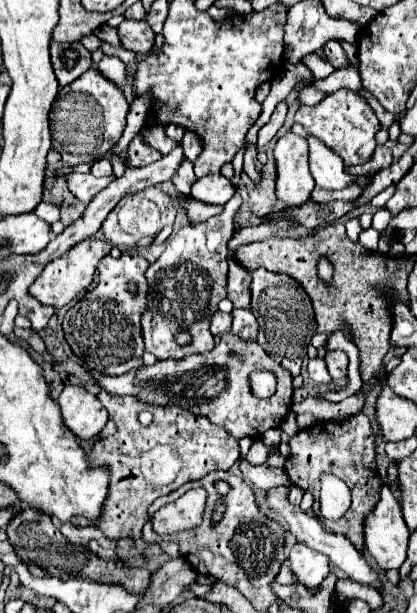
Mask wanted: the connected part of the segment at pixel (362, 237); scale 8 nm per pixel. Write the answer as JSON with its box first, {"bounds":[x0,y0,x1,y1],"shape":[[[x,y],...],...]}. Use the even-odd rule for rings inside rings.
{"bounds":[359,227,379,251],"shape":[[[371,227],[371,229],[363,229],[359,233],[359,243],[363,247],[367,247],[369,251],[377,251],[377,243],[379,243],[379,233]]]}

